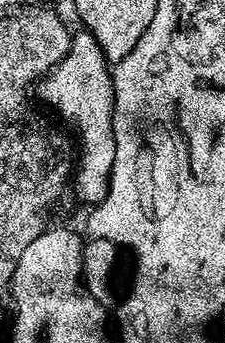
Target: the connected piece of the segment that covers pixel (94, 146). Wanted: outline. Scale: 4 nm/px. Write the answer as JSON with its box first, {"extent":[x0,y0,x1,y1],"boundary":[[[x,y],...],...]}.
{"extent":[37,31,115,203],"boundary":[[[88,31],[76,32],[71,39],[71,46],[65,59],[59,62],[50,74],[38,82],[37,93],[51,109],[56,109],[73,128],[79,132],[77,145],[83,148],[83,154],[77,157],[77,181],[79,193],[90,203],[98,203],[107,194],[107,184],[111,182],[111,168],[115,158],[115,78],[112,66],[104,55],[97,39]]]}

